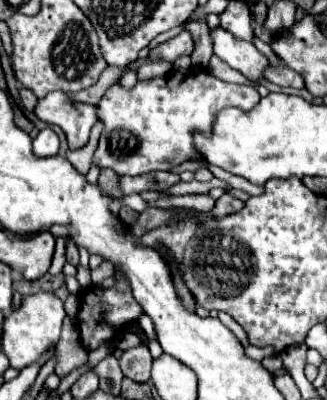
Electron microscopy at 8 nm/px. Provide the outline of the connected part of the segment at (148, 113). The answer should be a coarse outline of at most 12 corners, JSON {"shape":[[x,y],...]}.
{"shape":[[172,70],[98,102],[92,162],[118,176],[172,170],[196,154],[252,84]]}

